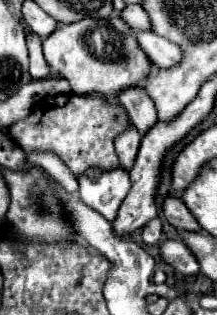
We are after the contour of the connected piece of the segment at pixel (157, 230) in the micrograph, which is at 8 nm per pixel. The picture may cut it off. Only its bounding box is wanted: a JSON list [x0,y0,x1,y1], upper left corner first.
[142,217,162,245]

